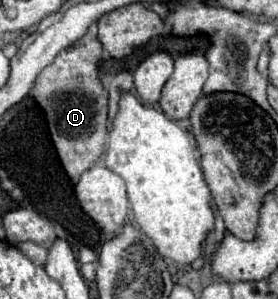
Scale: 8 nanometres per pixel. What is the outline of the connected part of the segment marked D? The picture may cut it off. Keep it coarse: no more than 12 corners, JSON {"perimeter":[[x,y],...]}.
{"perimeter":[[98,27],[32,89],[72,183],[102,155]]}

